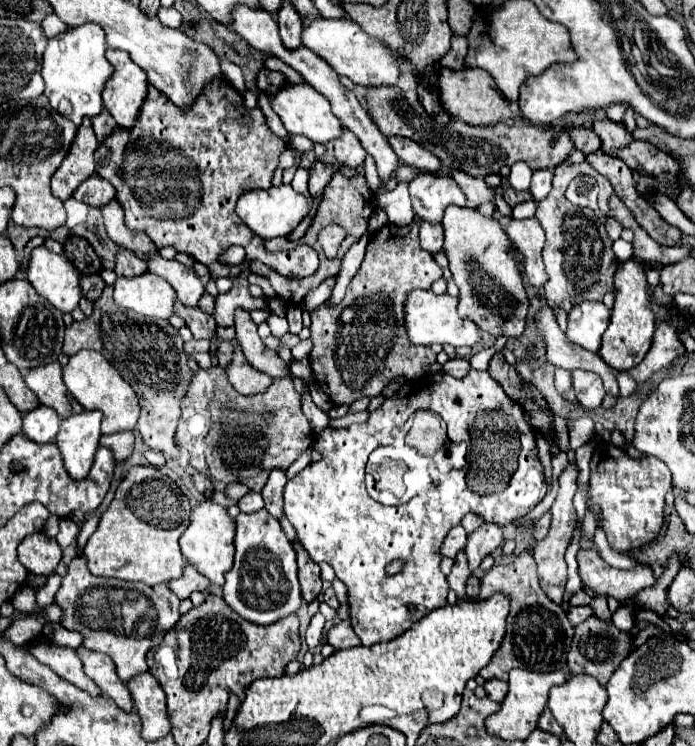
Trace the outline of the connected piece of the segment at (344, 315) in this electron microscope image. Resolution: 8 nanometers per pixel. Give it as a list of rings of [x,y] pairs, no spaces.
[[[415,222],[401,228],[387,224],[375,234],[345,298],[335,308],[323,304],[311,312],[313,350],[309,360],[315,382],[333,404],[353,404],[363,396],[375,398],[399,376],[419,378],[425,374],[425,366],[435,362],[435,352],[429,346],[413,346],[405,338],[401,306],[409,290],[431,288],[439,278],[441,268],[419,246]]]

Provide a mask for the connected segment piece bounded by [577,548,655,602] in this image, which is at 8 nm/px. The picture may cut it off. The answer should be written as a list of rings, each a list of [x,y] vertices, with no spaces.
[[[579,550],[579,576],[583,586],[593,590],[597,596],[625,600],[635,596],[639,590],[653,586],[655,576],[649,566],[639,564],[633,570],[617,570],[601,560],[601,556],[591,550]]]

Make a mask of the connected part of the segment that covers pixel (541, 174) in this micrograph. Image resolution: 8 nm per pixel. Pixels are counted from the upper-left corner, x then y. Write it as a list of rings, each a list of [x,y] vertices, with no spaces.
[[[535,170],[531,178],[531,188],[529,188],[535,202],[543,200],[549,194],[549,188],[551,188],[551,170]]]

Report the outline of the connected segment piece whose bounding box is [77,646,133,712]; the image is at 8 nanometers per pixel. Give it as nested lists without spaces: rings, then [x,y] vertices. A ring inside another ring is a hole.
[[[83,646],[77,648],[77,656],[83,662],[83,672],[101,688],[101,692],[107,694],[109,698],[113,698],[121,710],[131,712],[133,710],[131,694],[129,694],[127,686],[117,678],[113,660],[101,652],[89,652]]]

